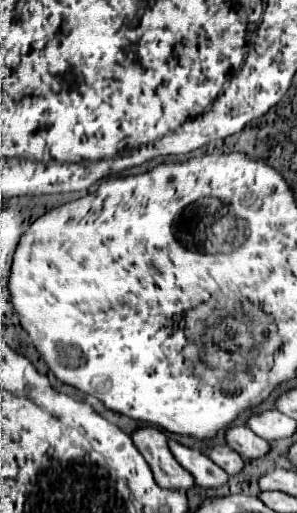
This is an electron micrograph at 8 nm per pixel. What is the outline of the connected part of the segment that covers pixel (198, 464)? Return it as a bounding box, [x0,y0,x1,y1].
[169,441,229,489]

